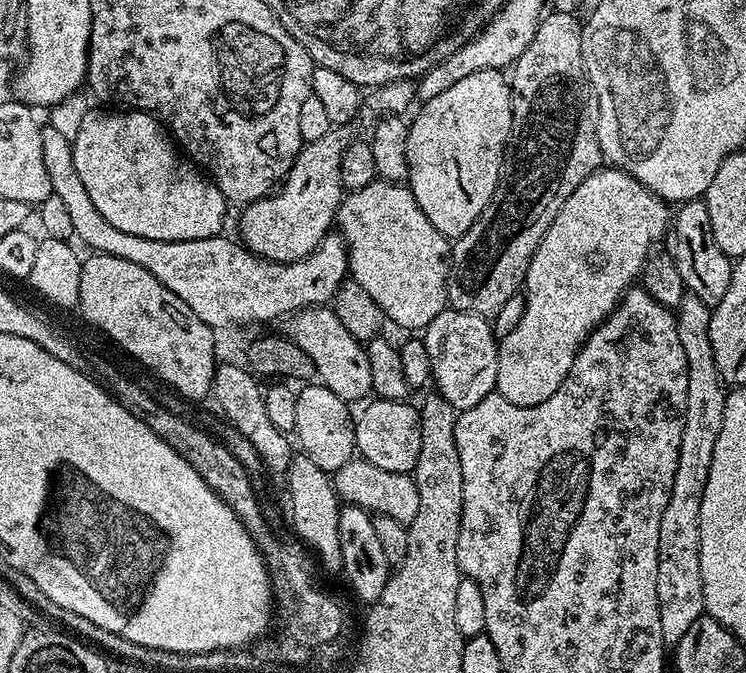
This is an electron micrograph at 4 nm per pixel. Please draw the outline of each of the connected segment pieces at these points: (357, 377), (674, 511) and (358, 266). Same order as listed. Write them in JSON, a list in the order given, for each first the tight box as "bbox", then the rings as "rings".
[{"bbox":[283,306,372,402],"rings":[[[317,306],[314,308],[300,308],[293,312],[291,316],[283,317],[283,335],[288,336],[302,350],[306,350],[306,355],[310,357],[310,362],[314,362],[314,370],[319,383],[325,384],[338,398],[346,402],[352,400],[363,401],[364,395],[372,392],[370,382],[370,358],[366,358],[366,347],[361,341],[355,340],[338,322],[338,318],[332,313],[331,307]]]},{"bbox":[658,294,728,649],"rings":[[[686,294],[682,302],[674,309],[676,325],[678,326],[678,339],[682,342],[682,350],[686,350],[686,366],[688,367],[688,385],[686,386],[686,418],[682,426],[682,446],[678,446],[678,470],[674,470],[674,490],[670,490],[670,502],[666,502],[666,511],[662,513],[662,522],[658,525],[658,602],[659,618],[661,619],[662,638],[667,649],[675,649],[678,642],[682,640],[690,626],[702,616],[704,611],[704,599],[702,598],[702,576],[701,576],[701,558],[700,558],[700,511],[702,510],[702,494],[706,494],[706,478],[710,478],[710,461],[714,459],[714,442],[718,442],[718,434],[722,430],[722,418],[726,414],[726,398],[728,392],[726,385],[718,374],[718,366],[714,362],[714,350],[710,342],[710,318],[712,317],[712,308],[702,298]]]},{"bbox":[336,178,452,330],"rings":[[[377,178],[370,181],[366,186],[349,191],[341,200],[340,208],[336,211],[336,224],[340,235],[344,237],[344,247],[348,250],[348,271],[351,279],[356,280],[358,286],[362,286],[362,290],[366,290],[366,294],[370,294],[370,298],[374,298],[374,302],[383,310],[385,317],[391,323],[393,320],[400,328],[423,330],[428,327],[430,322],[434,322],[434,318],[438,318],[438,314],[442,314],[445,308],[449,307],[448,261],[452,258],[452,244],[449,237],[444,236],[438,230],[434,230],[430,218],[426,218],[426,214],[422,214],[422,206],[418,206],[411,188],[400,182]]]}]

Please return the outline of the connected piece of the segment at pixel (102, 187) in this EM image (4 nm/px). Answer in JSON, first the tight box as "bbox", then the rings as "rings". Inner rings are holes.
{"bbox":[72,110,226,240],"rings":[[[139,110],[112,111],[116,112],[88,111],[86,118],[82,118],[82,130],[78,130],[78,138],[72,141],[78,178],[82,178],[82,186],[86,186],[90,202],[98,206],[102,218],[106,218],[110,226],[126,230],[126,234],[138,234],[138,238],[197,240],[221,235],[225,231],[226,201],[218,186],[191,159],[181,155],[171,135],[152,113]]]}

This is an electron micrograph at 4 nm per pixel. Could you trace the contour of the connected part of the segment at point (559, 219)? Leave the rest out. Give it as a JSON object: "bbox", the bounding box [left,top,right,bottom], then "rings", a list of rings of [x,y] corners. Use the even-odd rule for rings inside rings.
{"bbox":[496,167,670,408],"rings":[[[600,167],[564,200],[562,210],[558,210],[554,222],[550,222],[550,230],[546,230],[542,242],[538,242],[538,250],[534,250],[524,275],[522,318],[518,318],[518,326],[498,344],[496,391],[502,399],[523,408],[538,406],[538,402],[546,402],[546,398],[562,386],[576,351],[588,335],[608,319],[624,293],[641,279],[644,263],[653,251],[652,243],[663,236],[665,239],[669,228],[670,208],[666,201],[620,168]]]}

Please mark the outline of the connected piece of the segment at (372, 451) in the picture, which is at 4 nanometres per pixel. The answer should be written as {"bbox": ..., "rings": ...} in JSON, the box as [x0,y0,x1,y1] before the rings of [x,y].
{"bbox":[355,399,422,473],"rings":[[[373,399],[373,404],[365,403],[360,416],[355,417],[356,425],[356,452],[363,459],[368,460],[374,466],[382,466],[382,470],[391,472],[411,473],[418,462],[418,450],[422,450],[422,426],[417,405],[402,400]]]}

